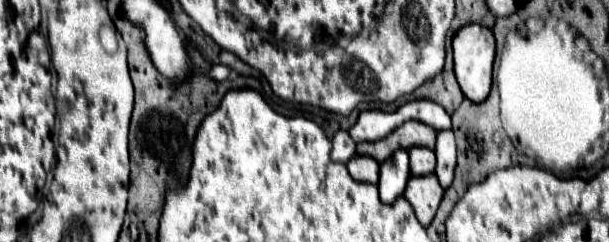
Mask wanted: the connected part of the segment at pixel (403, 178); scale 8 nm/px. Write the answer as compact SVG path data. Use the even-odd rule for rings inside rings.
M397 150L393 158L387 158L379 166L379 196L381 202L391 204L395 198L399 198L409 182L409 156L405 150Z

